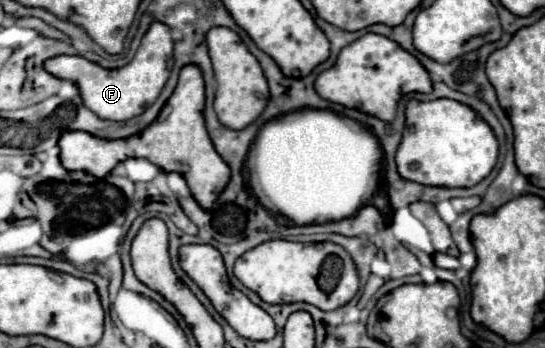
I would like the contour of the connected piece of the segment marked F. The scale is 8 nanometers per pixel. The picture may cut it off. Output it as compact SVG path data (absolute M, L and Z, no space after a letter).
M152 22L152 26L148 28L148 32L142 38L140 48L136 50L136 56L132 58L132 62L118 70L106 70L80 56L54 56L54 58L46 60L44 68L52 76L74 82L80 90L82 102L98 118L124 122L134 116L140 116L158 98L160 90L164 88L164 84L170 76L172 64L174 64L174 58L172 58L170 28L162 22Z

